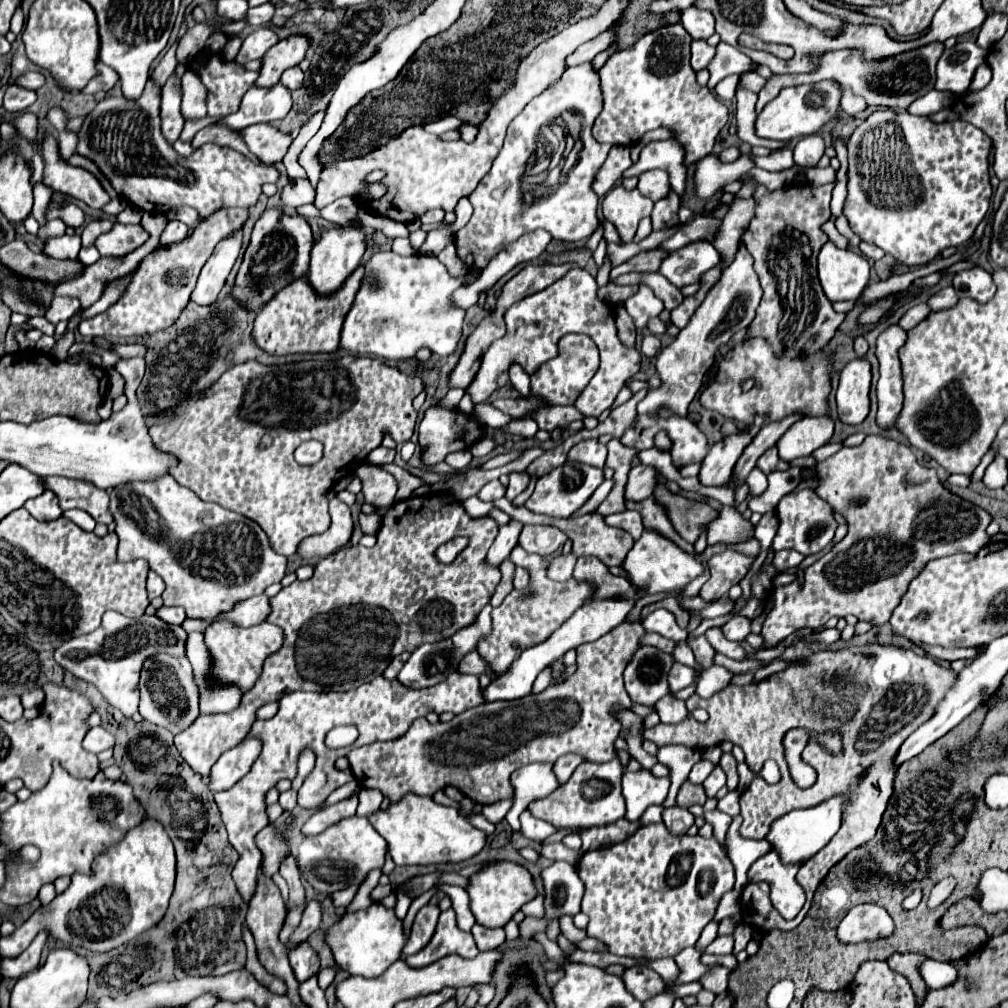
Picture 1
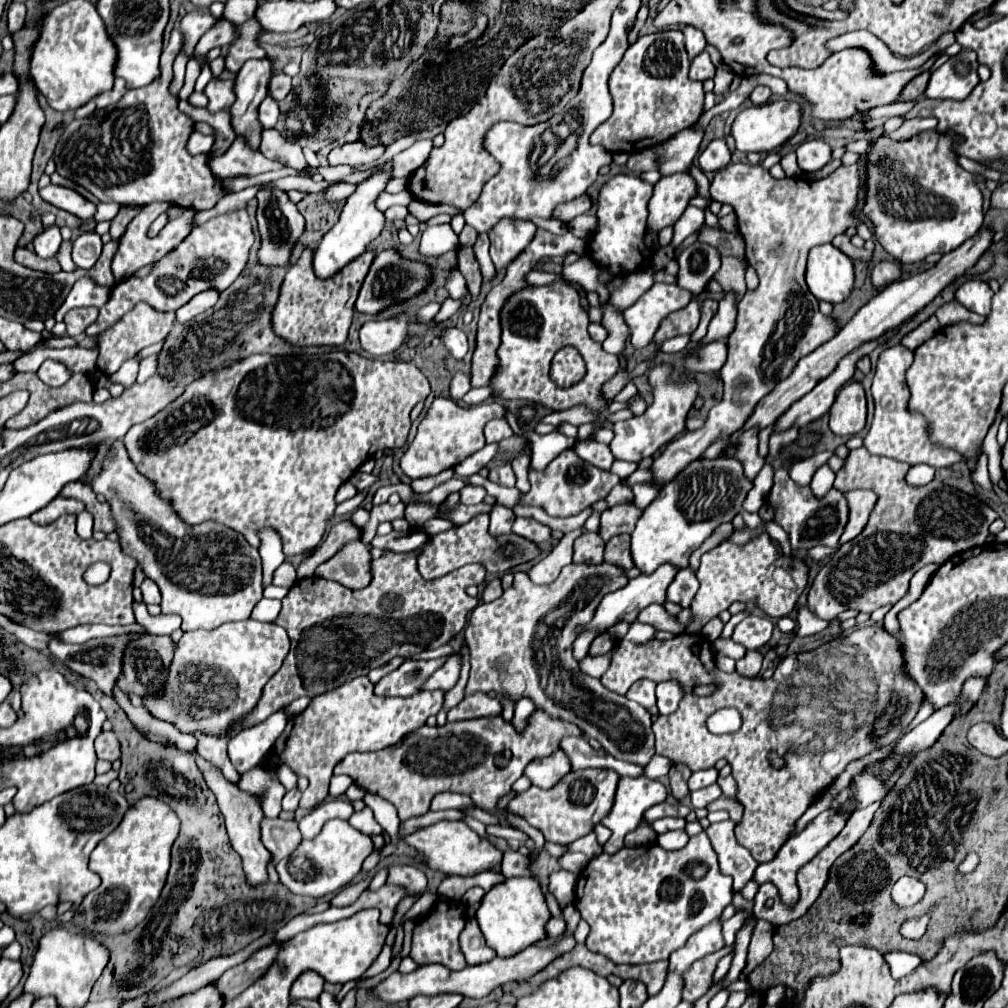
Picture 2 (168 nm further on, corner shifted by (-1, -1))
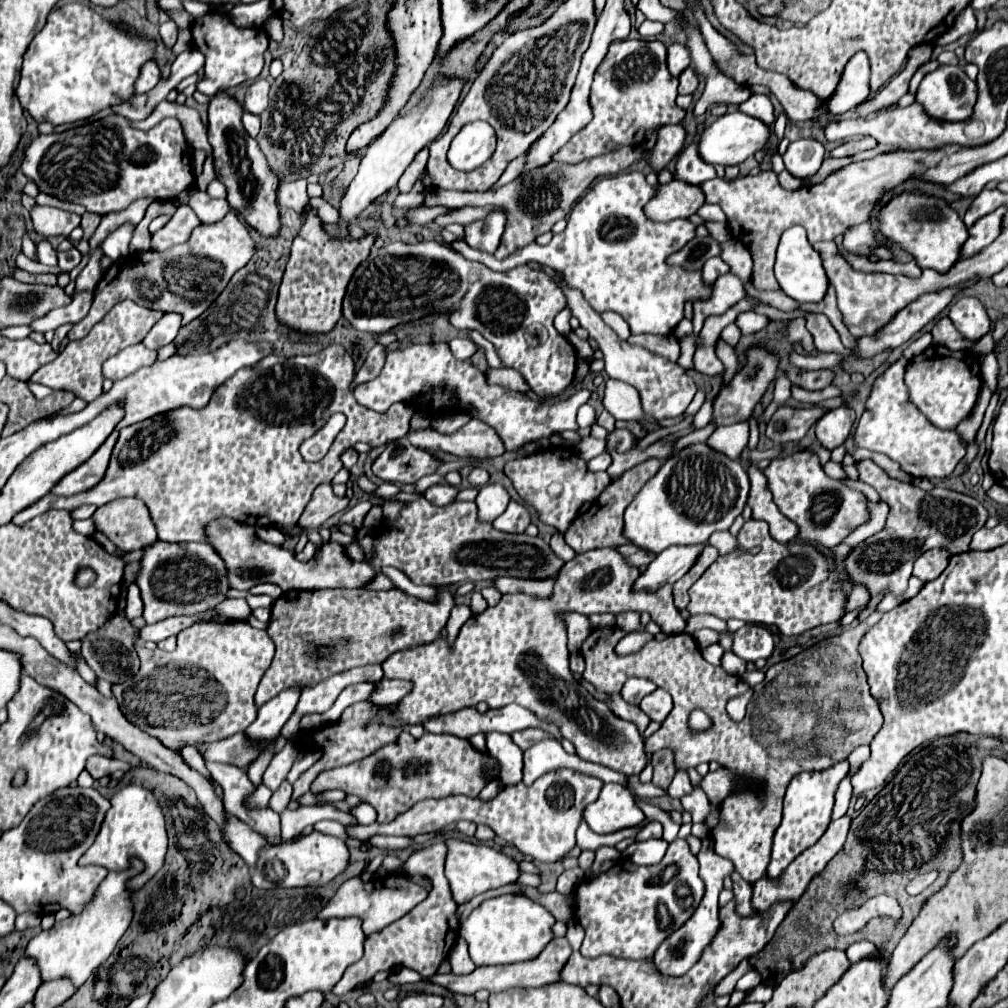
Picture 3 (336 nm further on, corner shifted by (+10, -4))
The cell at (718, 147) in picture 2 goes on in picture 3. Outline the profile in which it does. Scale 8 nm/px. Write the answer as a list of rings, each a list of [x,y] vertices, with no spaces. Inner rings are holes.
[[[689,144],[685,146],[675,162],[675,170],[673,170],[673,180],[683,180],[687,184],[693,186],[701,186],[707,180],[713,180],[715,168],[711,164],[705,164],[699,154],[697,154],[697,144]]]

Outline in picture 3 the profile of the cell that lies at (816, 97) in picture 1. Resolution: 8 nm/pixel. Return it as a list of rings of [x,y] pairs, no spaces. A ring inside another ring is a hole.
[[[737,110],[737,112],[731,112],[731,114],[717,118],[711,126],[707,126],[699,136],[697,150],[699,150],[699,156],[703,158],[703,162],[707,162],[707,164],[739,166],[745,158],[759,152],[765,146],[767,138],[769,138],[769,128],[761,120],[751,118],[751,116]]]

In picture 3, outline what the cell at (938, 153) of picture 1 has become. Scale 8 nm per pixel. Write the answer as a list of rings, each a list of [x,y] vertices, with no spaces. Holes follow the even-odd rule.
[[[901,194],[895,196],[879,216],[881,232],[903,246],[917,260],[921,270],[947,272],[961,258],[963,242],[967,240],[967,226],[957,212],[939,198],[927,198],[923,194]]]

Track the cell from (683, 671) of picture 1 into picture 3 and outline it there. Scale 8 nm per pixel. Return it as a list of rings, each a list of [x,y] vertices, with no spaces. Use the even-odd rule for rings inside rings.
[[[657,688],[655,692],[651,692],[649,696],[645,696],[643,700],[641,700],[641,710],[651,718],[651,720],[655,720],[655,722],[663,722],[665,718],[667,718],[667,714],[671,712],[671,696],[665,692],[665,690],[661,690],[661,688]]]

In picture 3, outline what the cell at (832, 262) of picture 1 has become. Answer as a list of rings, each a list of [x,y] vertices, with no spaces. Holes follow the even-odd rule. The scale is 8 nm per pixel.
[[[791,226],[781,234],[781,240],[777,246],[775,278],[781,286],[781,290],[797,302],[819,302],[819,300],[823,300],[827,286],[829,286],[829,280],[827,280],[827,274],[823,270],[821,256],[807,242],[807,234],[801,226]]]

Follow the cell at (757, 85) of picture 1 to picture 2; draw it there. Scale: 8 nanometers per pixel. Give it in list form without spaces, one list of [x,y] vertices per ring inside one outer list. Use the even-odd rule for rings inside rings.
[[[758,85],[758,87],[752,91],[752,95],[750,95],[750,101],[752,101],[754,105],[768,103],[770,99],[772,99],[772,91],[770,91],[768,87],[762,87],[762,85]]]

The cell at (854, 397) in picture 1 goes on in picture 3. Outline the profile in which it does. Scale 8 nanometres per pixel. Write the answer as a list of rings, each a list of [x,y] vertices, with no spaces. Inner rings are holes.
[[[849,406],[829,410],[815,426],[817,442],[827,450],[839,448],[851,434],[853,422],[855,422],[855,412]]]

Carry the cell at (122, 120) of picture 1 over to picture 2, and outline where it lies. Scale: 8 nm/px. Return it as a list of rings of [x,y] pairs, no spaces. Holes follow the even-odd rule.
[[[176,27],[170,43],[162,51],[158,79],[146,87],[130,89],[116,105],[96,109],[92,115],[72,121],[54,149],[56,171],[60,175],[74,179],[98,199],[104,197],[100,201],[116,201],[98,203],[98,211],[94,215],[96,221],[112,221],[120,205],[144,207],[154,201],[166,201],[194,211],[210,209],[230,193],[226,183],[234,177],[216,177],[208,165],[208,153],[190,155],[186,151],[186,139],[192,133],[194,123],[178,111],[178,99],[168,93],[172,61],[178,55],[180,45],[182,33]]]

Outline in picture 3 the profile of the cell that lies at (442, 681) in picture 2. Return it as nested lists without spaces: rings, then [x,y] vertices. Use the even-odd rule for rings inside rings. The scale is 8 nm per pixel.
[[[383,678],[383,680],[375,682],[375,694],[371,694],[371,698],[367,698],[367,702],[371,702],[373,706],[387,706],[387,704],[399,702],[399,698],[403,698],[409,692],[411,692],[411,682]]]

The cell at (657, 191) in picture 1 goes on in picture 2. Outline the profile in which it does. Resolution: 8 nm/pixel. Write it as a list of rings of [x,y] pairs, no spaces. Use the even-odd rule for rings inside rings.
[[[674,173],[662,177],[654,185],[654,193],[648,205],[648,229],[658,233],[662,227],[674,225],[694,195],[696,183],[688,173]]]

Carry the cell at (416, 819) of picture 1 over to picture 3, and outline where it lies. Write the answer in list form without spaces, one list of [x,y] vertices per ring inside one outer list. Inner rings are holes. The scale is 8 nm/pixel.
[[[447,840],[447,848],[449,848],[449,854],[447,854],[447,864],[445,864],[445,876],[451,884],[453,900],[457,904],[465,904],[473,896],[483,894],[487,890],[513,884],[517,882],[521,874],[519,864],[497,848],[491,848],[485,844],[471,844],[469,840]]]

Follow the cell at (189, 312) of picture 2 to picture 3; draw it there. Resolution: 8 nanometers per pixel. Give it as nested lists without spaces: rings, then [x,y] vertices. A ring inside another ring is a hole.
[[[165,314],[143,338],[143,344],[151,350],[157,350],[161,346],[167,346],[169,342],[175,340],[177,332],[181,326],[181,316],[179,314]]]

